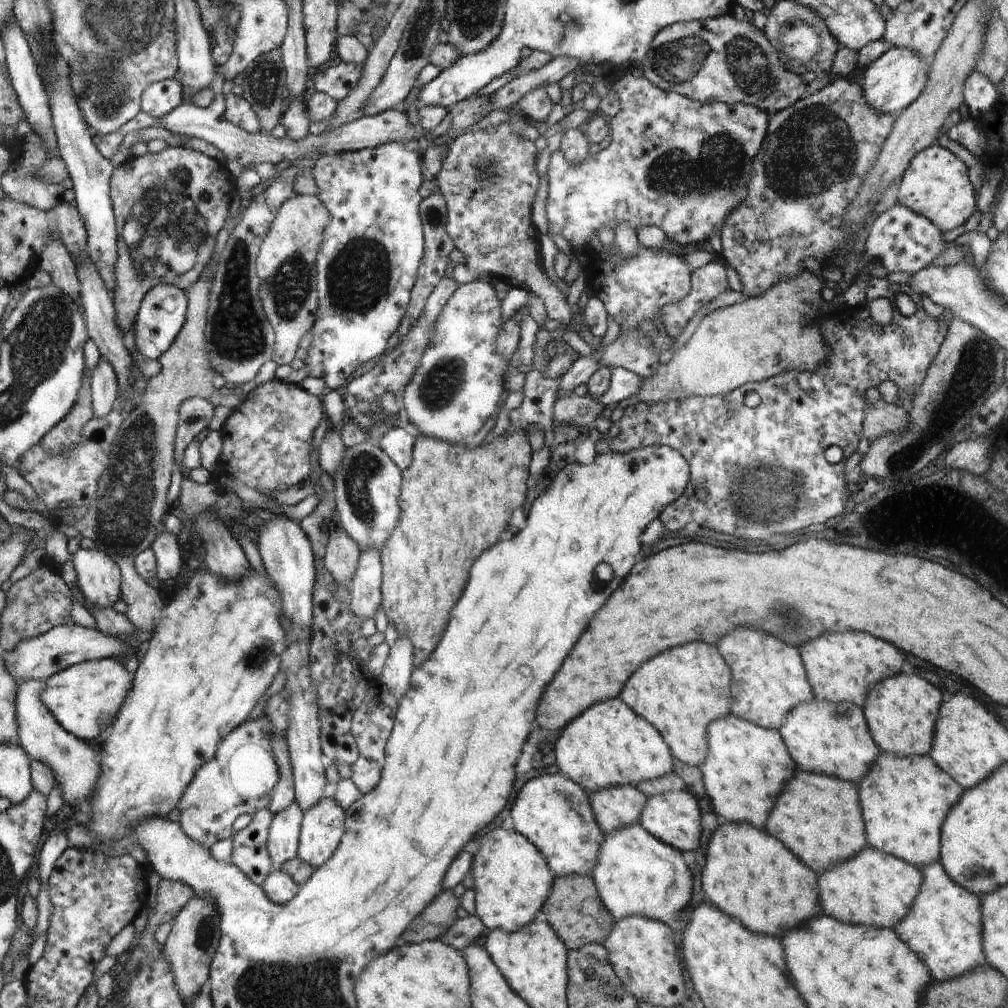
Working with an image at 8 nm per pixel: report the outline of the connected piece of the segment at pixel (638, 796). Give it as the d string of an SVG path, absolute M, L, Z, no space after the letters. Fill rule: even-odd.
M616 785L589 793L592 812L604 833L640 824L647 796L634 785Z

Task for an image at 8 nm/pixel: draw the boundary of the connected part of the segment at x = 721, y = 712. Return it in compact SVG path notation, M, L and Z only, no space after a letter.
M690 642L686 646L666 650L656 658L647 660L646 664L642 664L634 671L619 697L662 735L673 758L698 767L707 757L707 726L712 721L723 719L731 713L731 690L729 689L731 682L730 667L719 653L716 644Z

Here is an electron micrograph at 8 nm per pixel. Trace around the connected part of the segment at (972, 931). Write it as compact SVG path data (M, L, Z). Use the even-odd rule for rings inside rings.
M940 862L928 865L922 869L924 884L920 894L916 897L908 914L898 921L892 930L900 937L903 943L912 949L931 972L934 982L948 981L959 977L972 969L983 967L987 958L983 947L983 922L981 915L981 900L978 896L959 884L956 884L947 874Z

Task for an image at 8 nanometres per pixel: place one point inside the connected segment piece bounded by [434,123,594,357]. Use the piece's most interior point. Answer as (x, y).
(488, 179)

